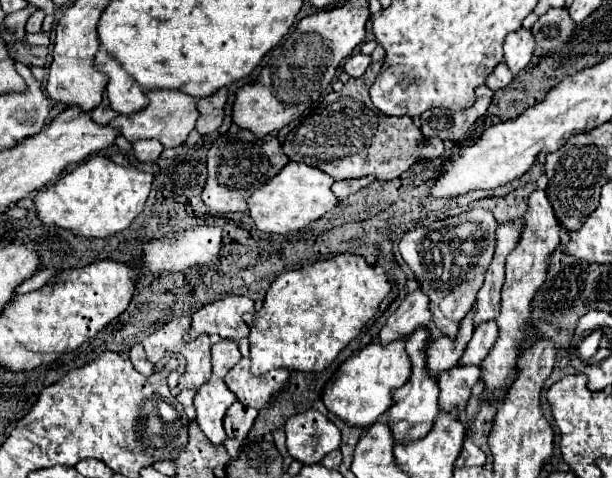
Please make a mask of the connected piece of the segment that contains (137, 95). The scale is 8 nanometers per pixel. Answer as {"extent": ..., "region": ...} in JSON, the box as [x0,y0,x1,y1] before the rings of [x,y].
{"extent":[94,50,148,114],"region":[[[98,50],[94,58],[94,68],[108,76],[106,94],[112,110],[116,110],[118,114],[132,114],[146,108],[148,100],[138,82],[122,72],[122,66],[108,52]]]}

